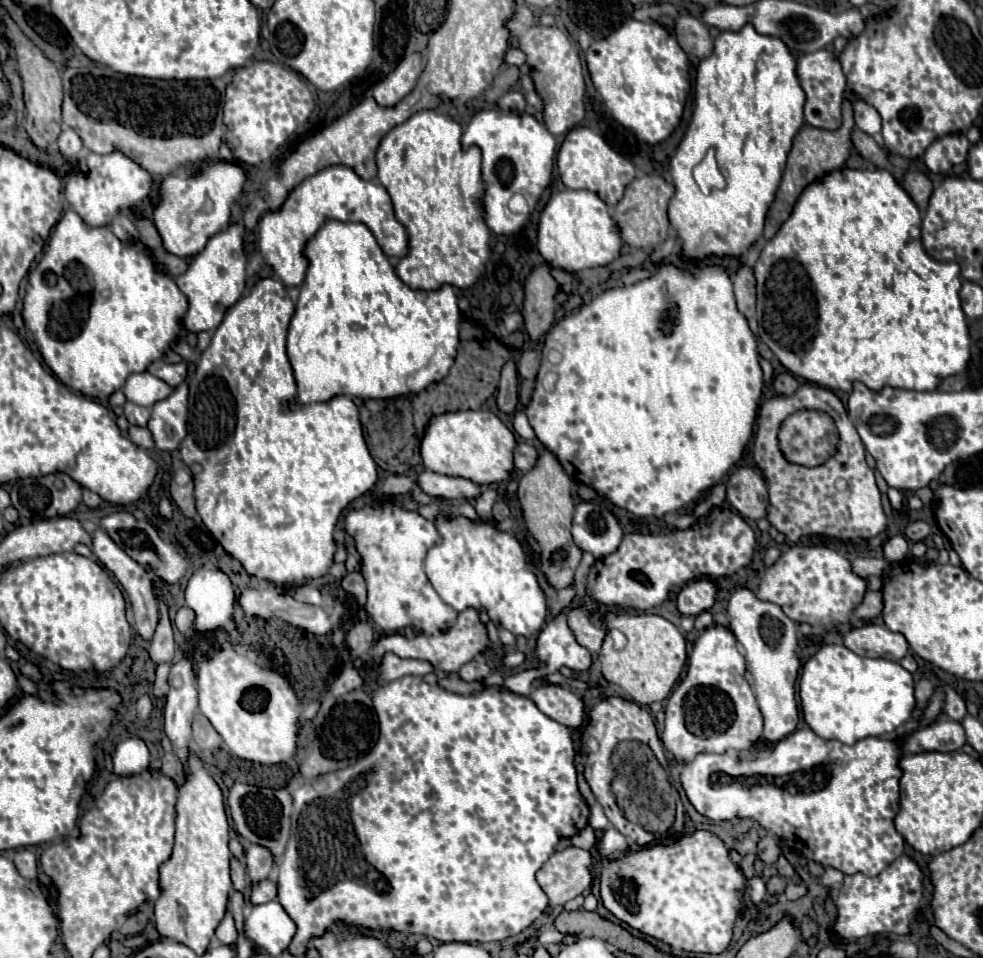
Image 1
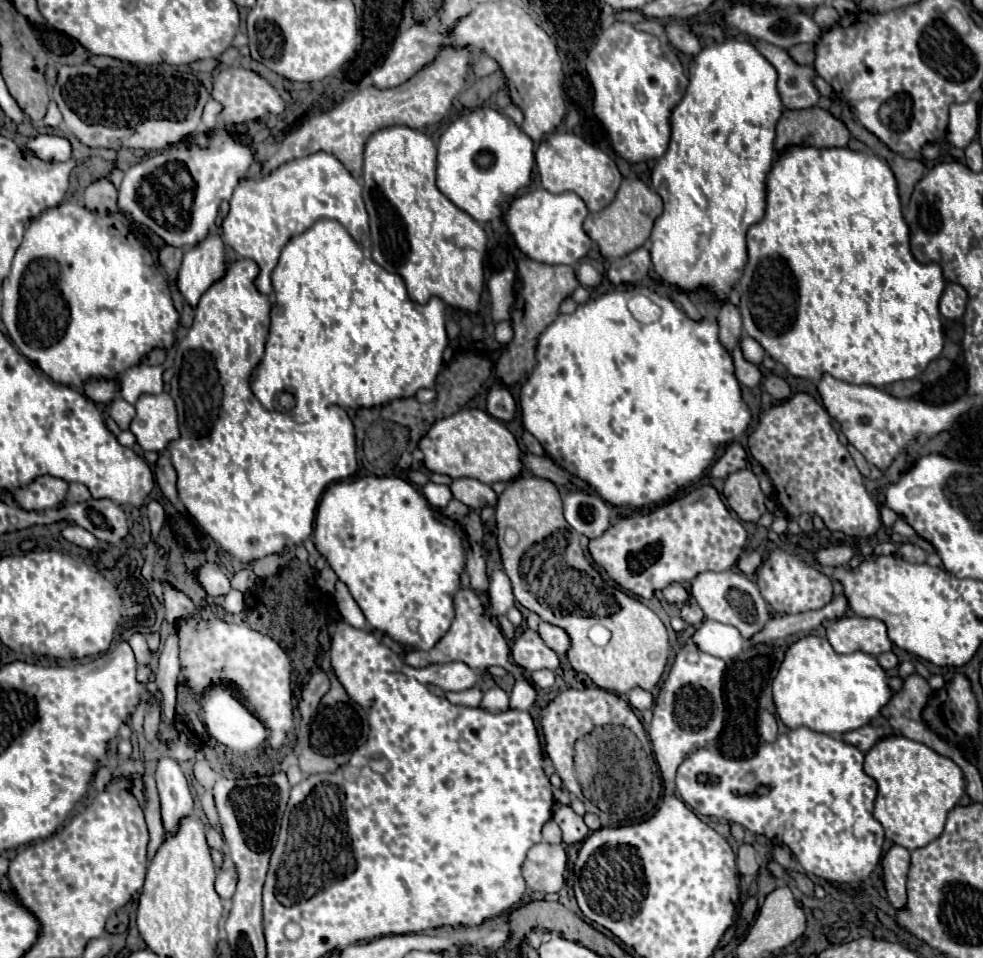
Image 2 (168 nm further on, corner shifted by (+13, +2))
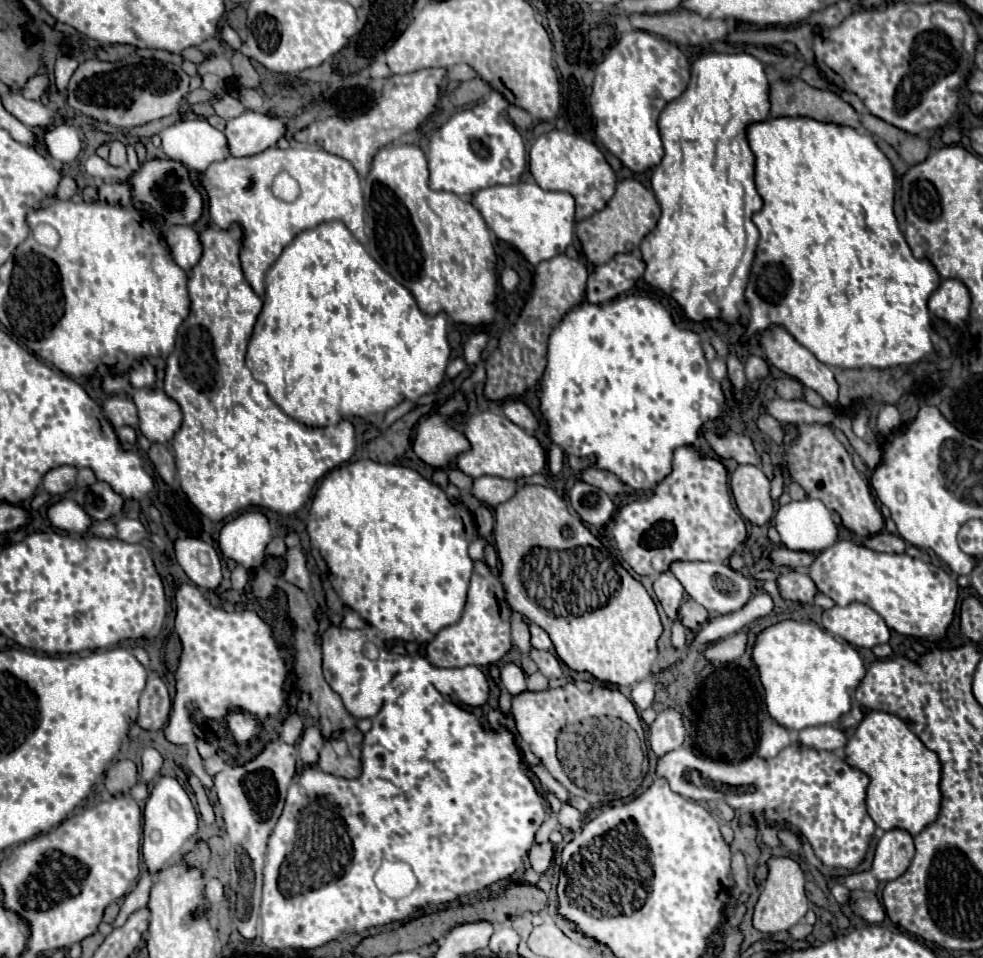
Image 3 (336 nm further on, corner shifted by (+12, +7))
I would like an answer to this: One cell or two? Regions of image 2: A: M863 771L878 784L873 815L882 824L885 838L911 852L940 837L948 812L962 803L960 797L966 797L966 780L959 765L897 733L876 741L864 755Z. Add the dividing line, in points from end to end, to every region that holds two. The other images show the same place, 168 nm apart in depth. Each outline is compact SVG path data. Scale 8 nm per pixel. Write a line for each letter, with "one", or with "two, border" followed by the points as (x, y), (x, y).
A: one

